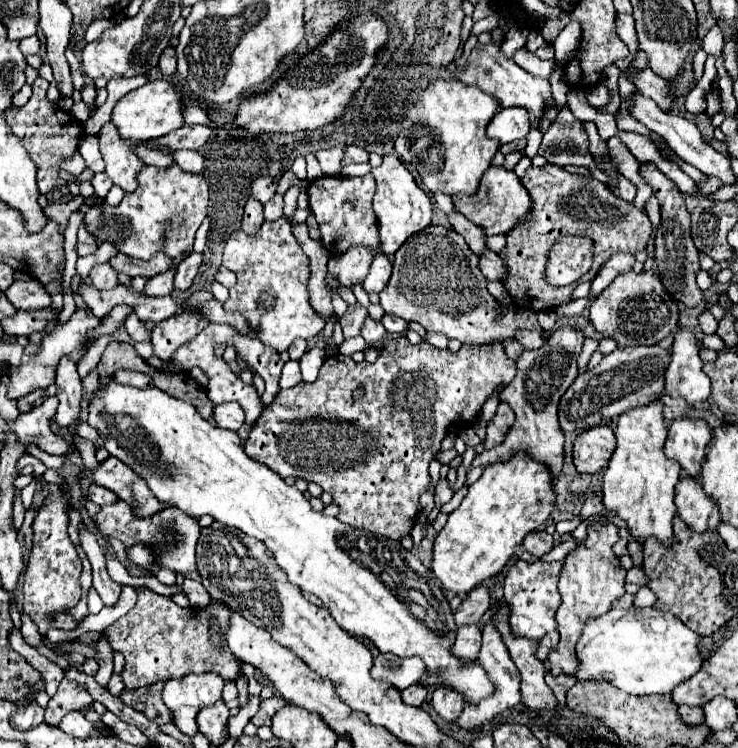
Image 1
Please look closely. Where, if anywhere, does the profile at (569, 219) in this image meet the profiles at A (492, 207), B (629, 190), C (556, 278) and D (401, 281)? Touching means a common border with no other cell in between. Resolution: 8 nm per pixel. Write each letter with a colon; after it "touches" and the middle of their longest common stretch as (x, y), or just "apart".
A: touches (530, 206)
B: touches (623, 198)
C: touches (583, 274)
D: touches (524, 309)

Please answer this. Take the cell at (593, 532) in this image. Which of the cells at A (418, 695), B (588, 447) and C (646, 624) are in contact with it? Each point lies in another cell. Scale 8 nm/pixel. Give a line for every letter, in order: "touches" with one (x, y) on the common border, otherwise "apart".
A: apart
B: apart
C: touches (580, 635)

